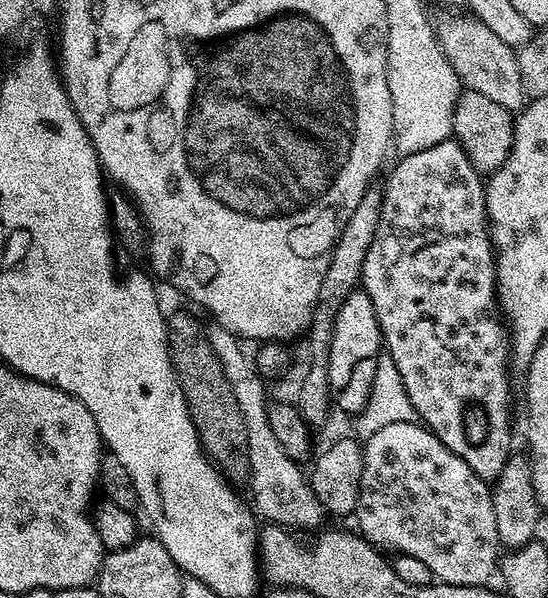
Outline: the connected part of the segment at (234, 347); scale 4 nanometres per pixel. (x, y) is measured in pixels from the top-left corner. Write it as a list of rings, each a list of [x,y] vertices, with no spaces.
[[[214,323],[211,326],[206,329],[206,338],[210,340],[216,359],[220,359],[220,367],[224,367],[224,375],[228,375],[228,387],[232,387],[232,395],[236,395],[240,415],[244,415],[244,427],[248,430],[248,486],[250,485],[254,499],[252,505],[255,512],[266,518],[263,520],[269,524],[281,525],[291,531],[314,528],[317,530],[323,524],[322,504],[320,499],[316,499],[307,474],[301,469],[303,466],[284,455],[284,447],[280,447],[280,442],[276,440],[276,435],[268,424],[268,398],[266,385],[262,382],[263,374],[251,358],[250,361],[246,358],[246,353],[242,350],[243,342],[239,338],[227,331],[223,325]]]

